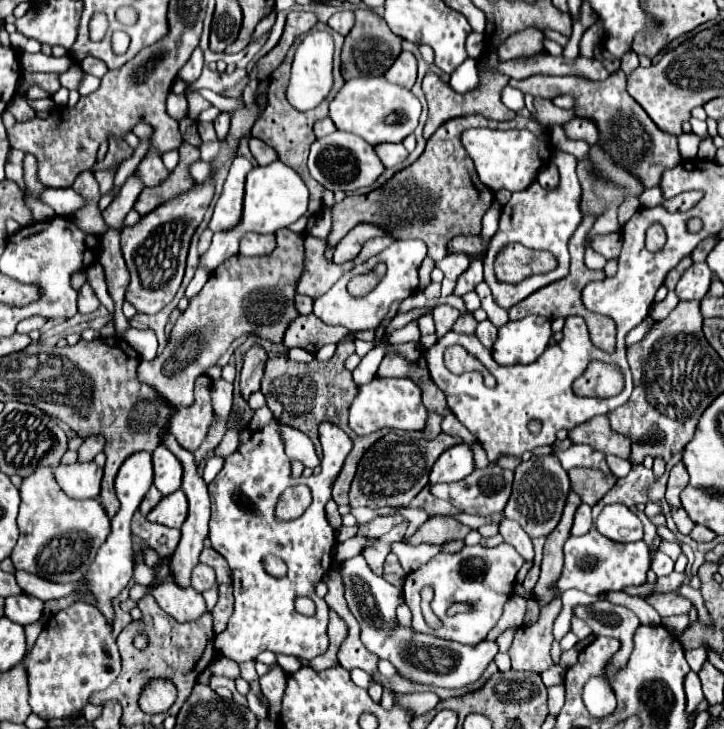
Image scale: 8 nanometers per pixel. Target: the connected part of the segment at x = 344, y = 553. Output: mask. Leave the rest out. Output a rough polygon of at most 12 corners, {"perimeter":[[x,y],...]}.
{"perimeter":[[355,536],[337,544],[333,558],[347,560],[359,554],[365,538]]}

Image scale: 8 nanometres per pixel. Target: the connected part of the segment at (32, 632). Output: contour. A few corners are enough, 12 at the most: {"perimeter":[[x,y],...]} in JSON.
{"perimeter":[[43,617],[36,622],[24,626],[27,652],[30,652],[43,630]]}

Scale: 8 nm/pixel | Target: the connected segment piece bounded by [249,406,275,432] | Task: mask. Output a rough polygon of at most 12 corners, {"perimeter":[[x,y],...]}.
{"perimeter":[[265,406],[255,412],[249,428],[259,428],[275,422],[273,412]]}

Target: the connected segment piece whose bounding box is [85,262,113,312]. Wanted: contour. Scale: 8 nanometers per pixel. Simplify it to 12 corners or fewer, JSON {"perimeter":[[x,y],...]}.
{"perimeter":[[101,264],[87,268],[87,282],[101,304],[113,312]]}

